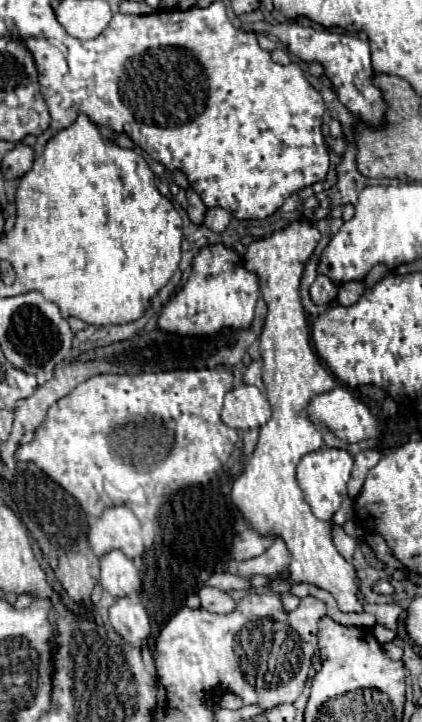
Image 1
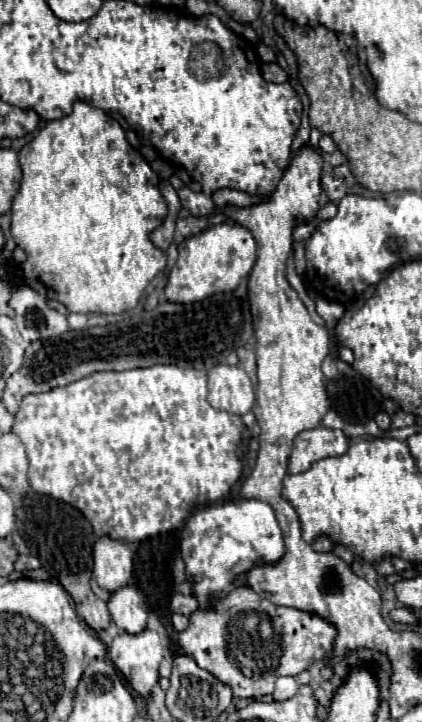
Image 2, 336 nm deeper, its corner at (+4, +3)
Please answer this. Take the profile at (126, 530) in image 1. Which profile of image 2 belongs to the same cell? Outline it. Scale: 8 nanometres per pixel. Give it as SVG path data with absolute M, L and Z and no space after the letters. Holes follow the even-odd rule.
M100 538L94 546L94 570L100 588L116 592L132 580L132 550L126 542Z

